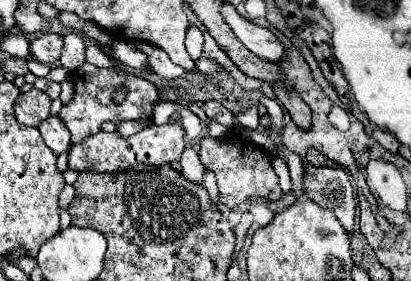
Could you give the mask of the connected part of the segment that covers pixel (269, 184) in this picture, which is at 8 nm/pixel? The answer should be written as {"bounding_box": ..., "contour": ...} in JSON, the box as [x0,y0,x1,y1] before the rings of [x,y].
{"bounding_box":[199,137,283,209],"contour":[[[205,137],[205,139],[201,139],[199,157],[201,157],[201,163],[205,165],[205,169],[209,169],[217,175],[221,201],[229,209],[237,209],[237,205],[249,197],[265,197],[269,201],[277,201],[283,195],[283,191],[279,187],[279,177],[271,167],[269,153],[257,145],[245,143],[239,137],[227,137],[227,139]]]}

